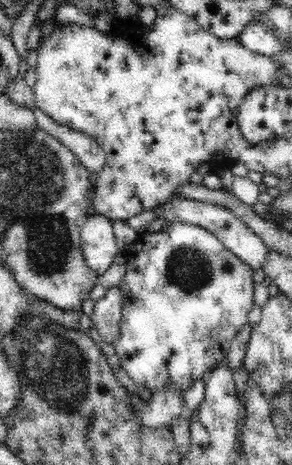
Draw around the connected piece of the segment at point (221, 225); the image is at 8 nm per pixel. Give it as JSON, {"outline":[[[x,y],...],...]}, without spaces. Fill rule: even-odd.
{"outline":[[[171,196],[164,204],[156,205],[155,207],[156,218],[163,219],[168,223],[175,221],[185,222],[189,225],[198,225],[203,229],[213,233],[220,241],[225,244],[225,248],[229,250],[234,256],[237,256],[241,262],[249,264],[249,268],[253,271],[263,269],[264,265],[268,263],[268,249],[267,245],[263,242],[254,232],[243,222],[237,218],[233,211],[219,205],[205,203],[203,201],[195,201],[189,198],[181,198],[179,196]]]}

